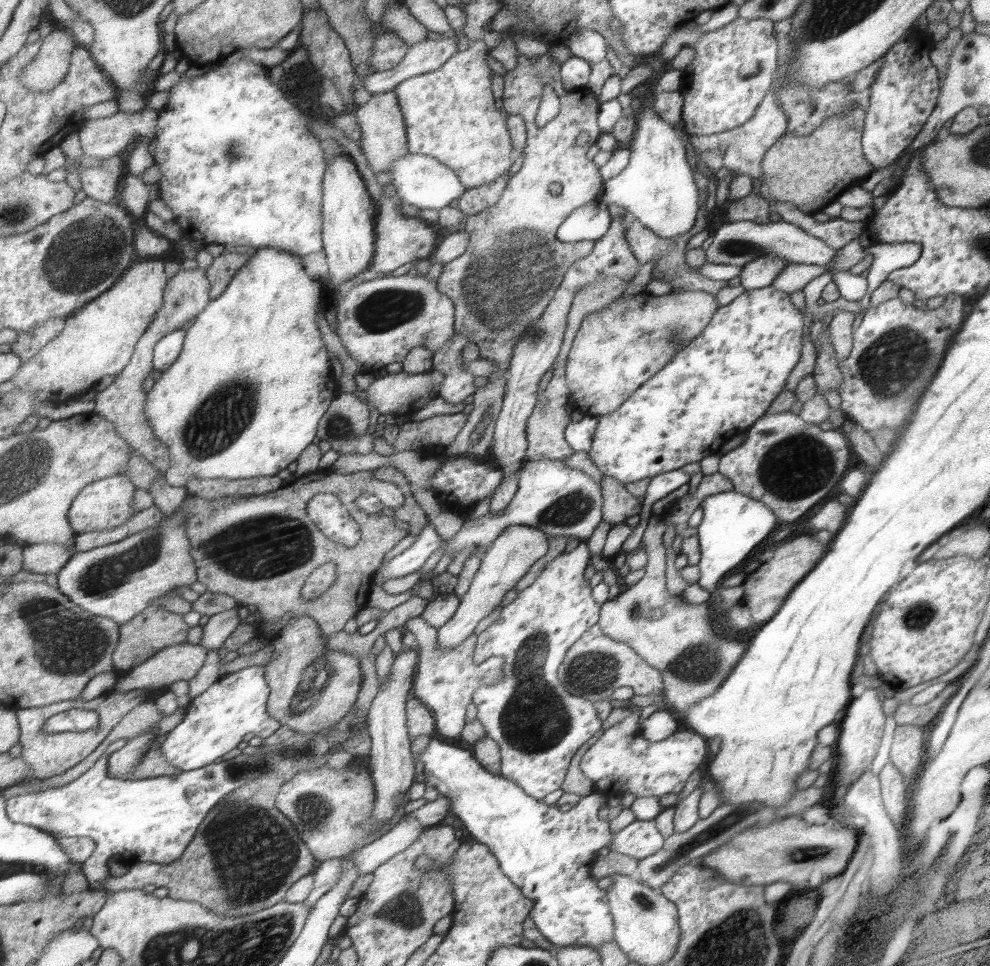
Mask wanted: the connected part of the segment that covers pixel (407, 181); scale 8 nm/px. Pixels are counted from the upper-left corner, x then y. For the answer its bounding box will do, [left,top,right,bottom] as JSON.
[389,154,469,210]

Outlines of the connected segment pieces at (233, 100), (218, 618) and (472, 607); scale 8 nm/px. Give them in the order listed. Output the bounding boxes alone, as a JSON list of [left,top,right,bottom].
[[157,58,329,256],[199,608,241,650],[439,526,551,648]]

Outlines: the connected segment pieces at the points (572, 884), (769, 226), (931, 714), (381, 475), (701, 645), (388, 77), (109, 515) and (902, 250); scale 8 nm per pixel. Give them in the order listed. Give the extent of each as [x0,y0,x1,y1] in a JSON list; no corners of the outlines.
[[415,738,665,950],[705,220,835,268],[891,678,959,726],[373,468,429,540],[601,514,747,714],[363,38,457,94],[69,474,137,534],[857,242,921,312]]

